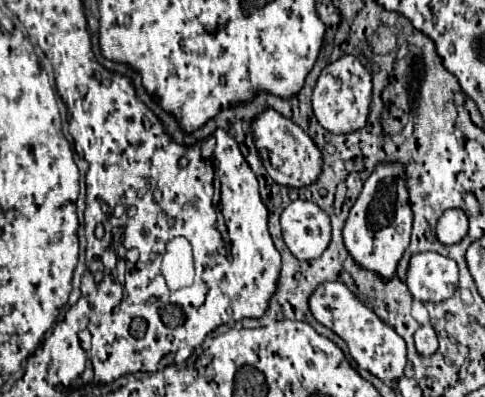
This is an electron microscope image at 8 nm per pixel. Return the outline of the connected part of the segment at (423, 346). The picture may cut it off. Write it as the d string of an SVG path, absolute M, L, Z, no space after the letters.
M419 327L415 331L415 347L417 347L417 353L421 355L431 355L437 351L437 335L433 331L433 327Z

